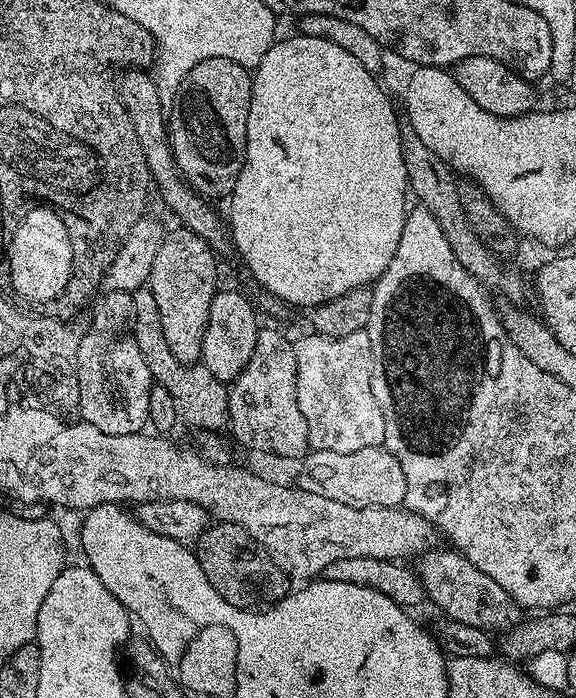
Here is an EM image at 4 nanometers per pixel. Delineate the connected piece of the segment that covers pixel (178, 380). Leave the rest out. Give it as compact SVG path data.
M137 287L131 299L132 320L136 323L134 341L142 352L155 383L164 385L170 394L179 423L188 428L197 428L200 434L216 434L221 431L219 428L227 429L229 385L214 378L214 374L210 374L210 370L206 370L203 363L183 364L178 362L178 358L174 358L170 346L166 346L166 340L163 338L162 318L158 318L158 306L147 287Z

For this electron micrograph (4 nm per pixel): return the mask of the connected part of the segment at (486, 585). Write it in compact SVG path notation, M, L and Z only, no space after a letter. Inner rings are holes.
M440 546L431 552L425 552L419 557L414 571L420 577L424 587L425 597L429 601L433 600L448 620L457 620L466 626L478 626L485 630L492 628L511 629L517 621L521 619L522 612L516 601L494 582L478 566L474 566L461 552L449 550L447 547Z

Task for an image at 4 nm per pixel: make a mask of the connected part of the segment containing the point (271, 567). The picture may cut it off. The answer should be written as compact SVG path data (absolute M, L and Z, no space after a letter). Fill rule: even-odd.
M227 522L219 523L205 528L194 541L196 557L206 578L210 578L210 586L214 586L226 602L249 610L271 606L277 600L285 599L290 591L289 577L284 575L264 547L245 528Z

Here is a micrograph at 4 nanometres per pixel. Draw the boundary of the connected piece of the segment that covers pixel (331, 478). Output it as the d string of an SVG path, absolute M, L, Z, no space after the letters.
M382 446L366 447L350 454L313 449L298 467L296 486L307 493L355 508L395 508L404 503L406 476L401 463Z

